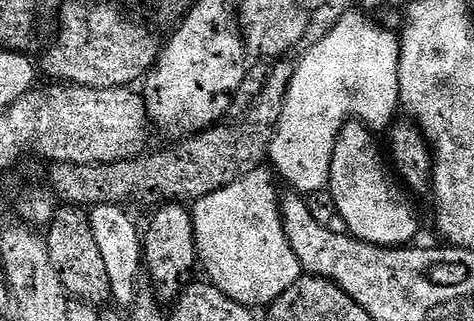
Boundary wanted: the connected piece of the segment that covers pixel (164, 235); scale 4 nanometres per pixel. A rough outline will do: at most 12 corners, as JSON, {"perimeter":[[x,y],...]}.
{"perimeter":[[163,203],[141,237],[156,294],[171,303],[197,273],[192,210]]}

